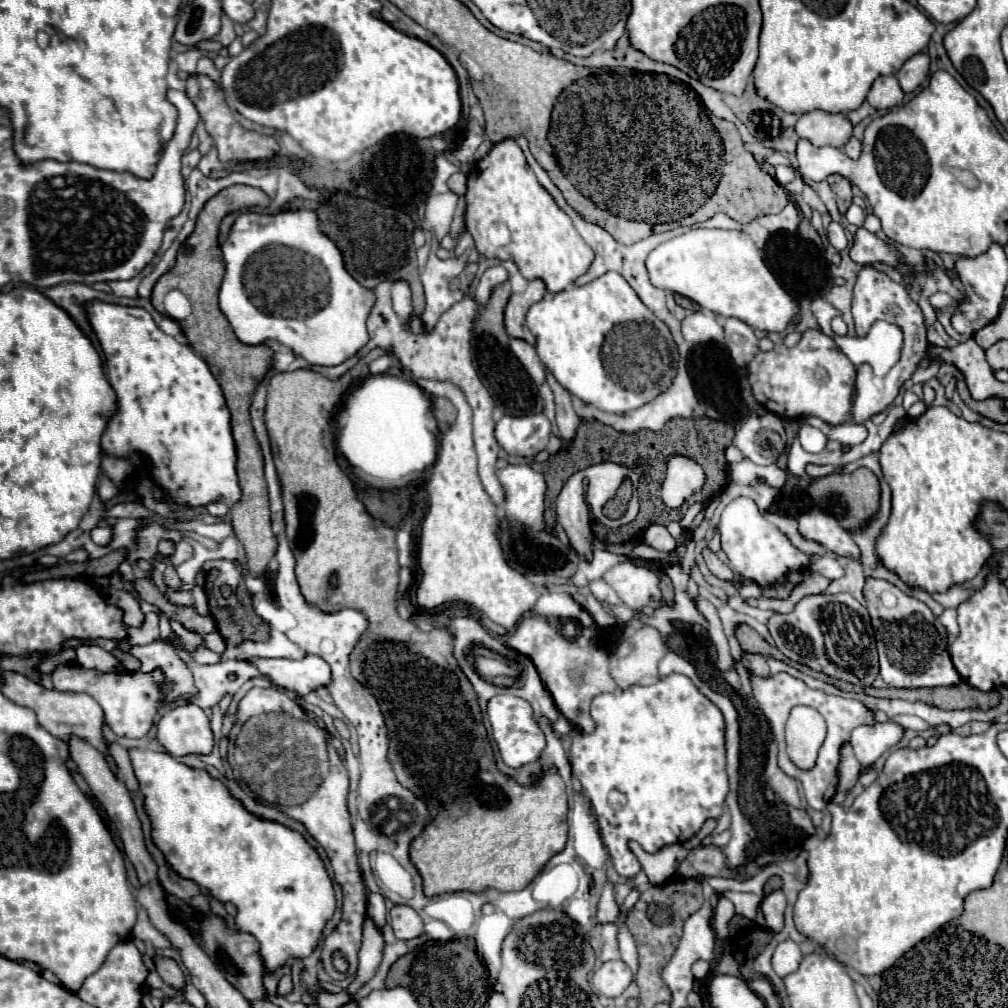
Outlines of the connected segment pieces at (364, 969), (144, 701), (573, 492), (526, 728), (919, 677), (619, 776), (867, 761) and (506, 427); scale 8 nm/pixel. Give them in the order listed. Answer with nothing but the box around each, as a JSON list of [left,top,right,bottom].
[[346,915,384,995],[52,663,164,737],[556,479,592,561],[488,693,546,769],[862,577,960,687],[570,675,728,877],[850,721,906,767],[496,413,552,457]]

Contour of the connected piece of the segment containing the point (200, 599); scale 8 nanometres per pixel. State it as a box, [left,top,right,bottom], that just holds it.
[192,585,208,615]

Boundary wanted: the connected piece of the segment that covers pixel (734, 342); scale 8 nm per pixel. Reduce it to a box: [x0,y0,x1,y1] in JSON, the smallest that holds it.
[724,319,760,367]

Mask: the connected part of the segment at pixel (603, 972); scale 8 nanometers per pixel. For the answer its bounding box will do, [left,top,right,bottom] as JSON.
[592,959,632,997]

